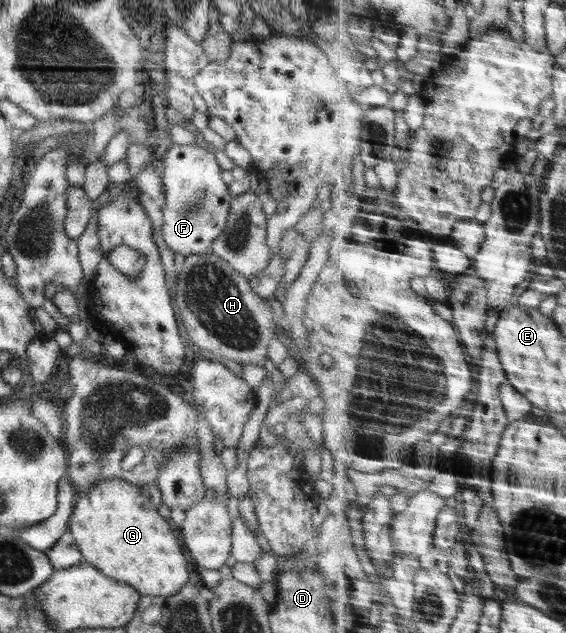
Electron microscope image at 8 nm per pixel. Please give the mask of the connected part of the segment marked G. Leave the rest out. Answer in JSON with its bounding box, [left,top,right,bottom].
[68,478,189,599]

